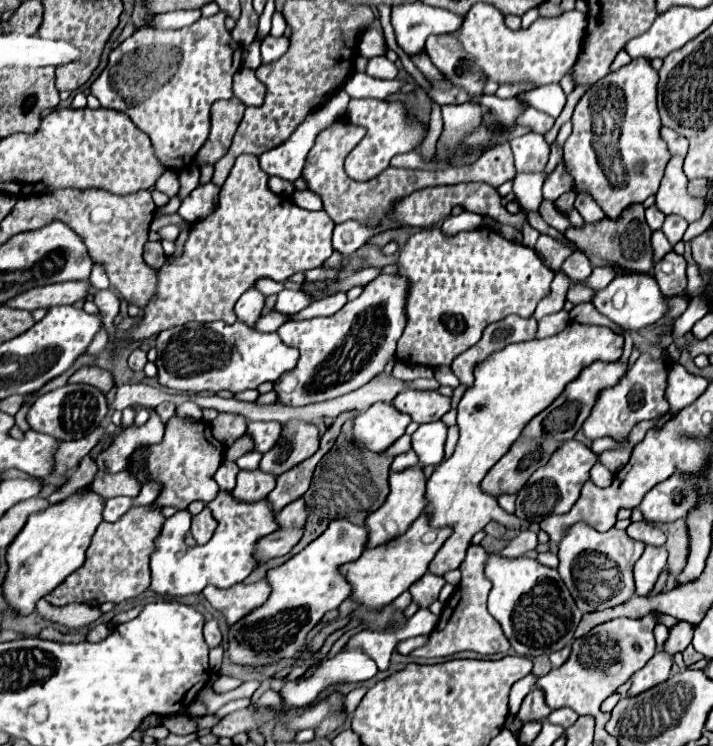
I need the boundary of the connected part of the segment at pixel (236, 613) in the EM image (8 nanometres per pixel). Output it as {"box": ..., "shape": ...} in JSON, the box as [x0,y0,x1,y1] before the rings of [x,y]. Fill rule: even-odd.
{"box":[204,580,270,626],"shape":[[[260,580],[256,584],[236,584],[226,590],[206,588],[204,596],[212,604],[212,608],[220,610],[226,616],[228,624],[232,626],[234,622],[244,618],[244,614],[250,614],[268,600],[270,586],[266,580]]]}

